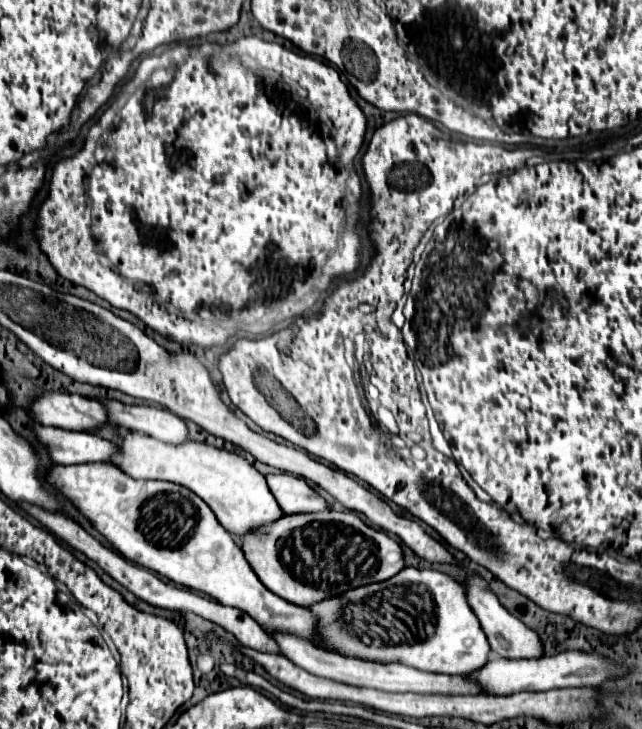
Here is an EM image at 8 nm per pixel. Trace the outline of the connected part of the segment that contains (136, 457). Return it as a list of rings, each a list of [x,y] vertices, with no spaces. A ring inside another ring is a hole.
[[[96,429],[94,433],[102,433],[104,437],[110,437],[110,441],[118,441],[118,445],[122,445],[122,461],[112,463],[122,465],[122,469],[126,469],[130,477],[174,481],[178,485],[186,485],[190,491],[202,497],[236,543],[240,537],[256,533],[264,525],[270,525],[284,515],[274,501],[264,475],[236,453],[216,449],[198,441],[190,441],[188,445],[166,445],[138,431],[130,431],[126,437],[114,437],[110,429]]]

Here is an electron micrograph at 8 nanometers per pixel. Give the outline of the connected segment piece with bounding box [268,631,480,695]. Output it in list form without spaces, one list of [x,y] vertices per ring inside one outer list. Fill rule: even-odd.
[[[276,631],[276,633],[268,633],[278,649],[280,655],[284,655],[286,659],[290,659],[294,665],[306,669],[312,675],[318,677],[326,677],[332,681],[340,681],[346,685],[356,685],[356,687],[372,687],[372,689],[380,689],[380,691],[390,691],[390,693],[442,693],[442,695],[470,695],[470,693],[480,693],[478,689],[474,689],[474,685],[466,683],[464,677],[456,675],[438,675],[438,673],[418,673],[416,669],[406,669],[406,665],[374,665],[370,661],[354,661],[350,657],[338,657],[334,653],[326,653],[322,649],[318,649],[316,645],[312,645],[308,639],[294,635],[294,633],[284,633],[284,631]]]

